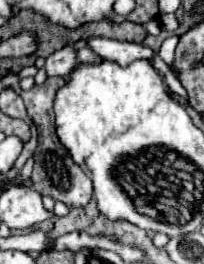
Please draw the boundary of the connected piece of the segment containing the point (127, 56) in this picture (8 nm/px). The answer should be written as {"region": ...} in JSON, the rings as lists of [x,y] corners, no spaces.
{"region":[[[88,38],[86,44],[100,58],[118,62],[120,66],[128,66],[130,62],[134,62],[138,58],[152,58],[152,50],[144,44],[122,42],[122,40],[112,40],[112,38]]]}

